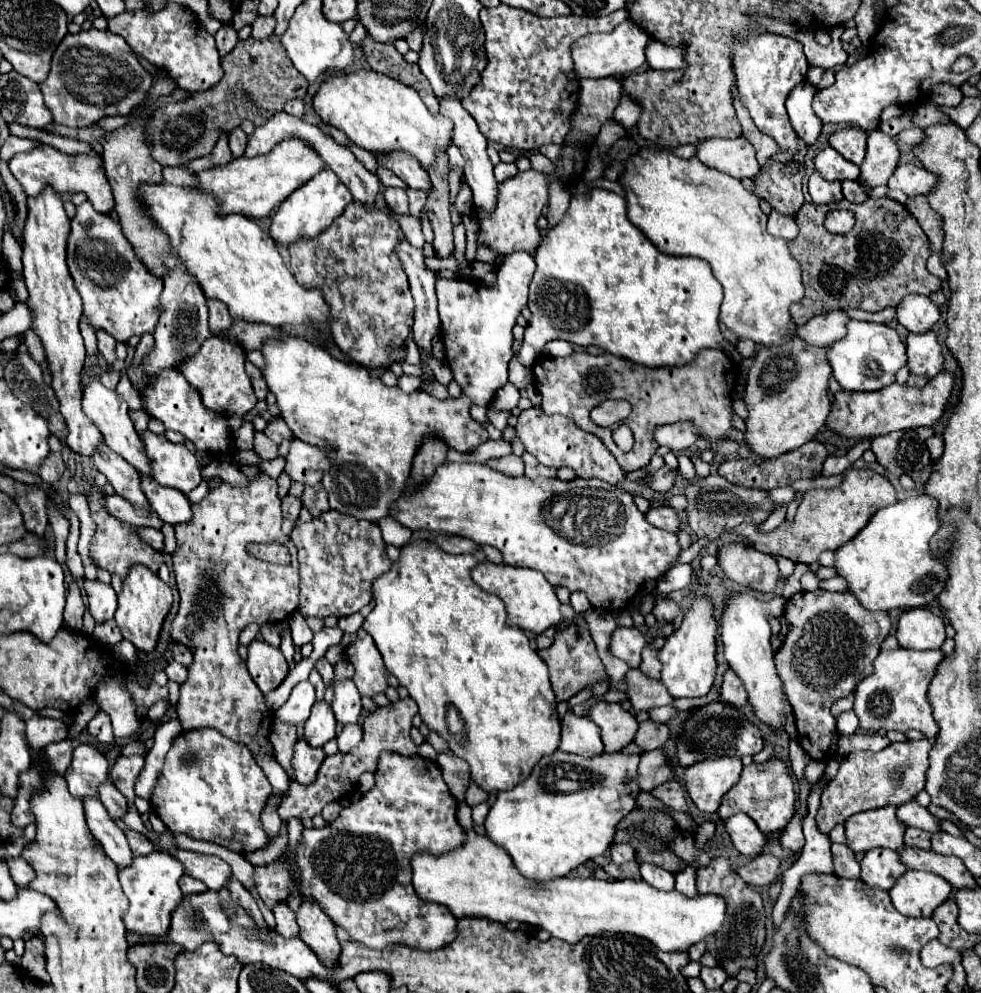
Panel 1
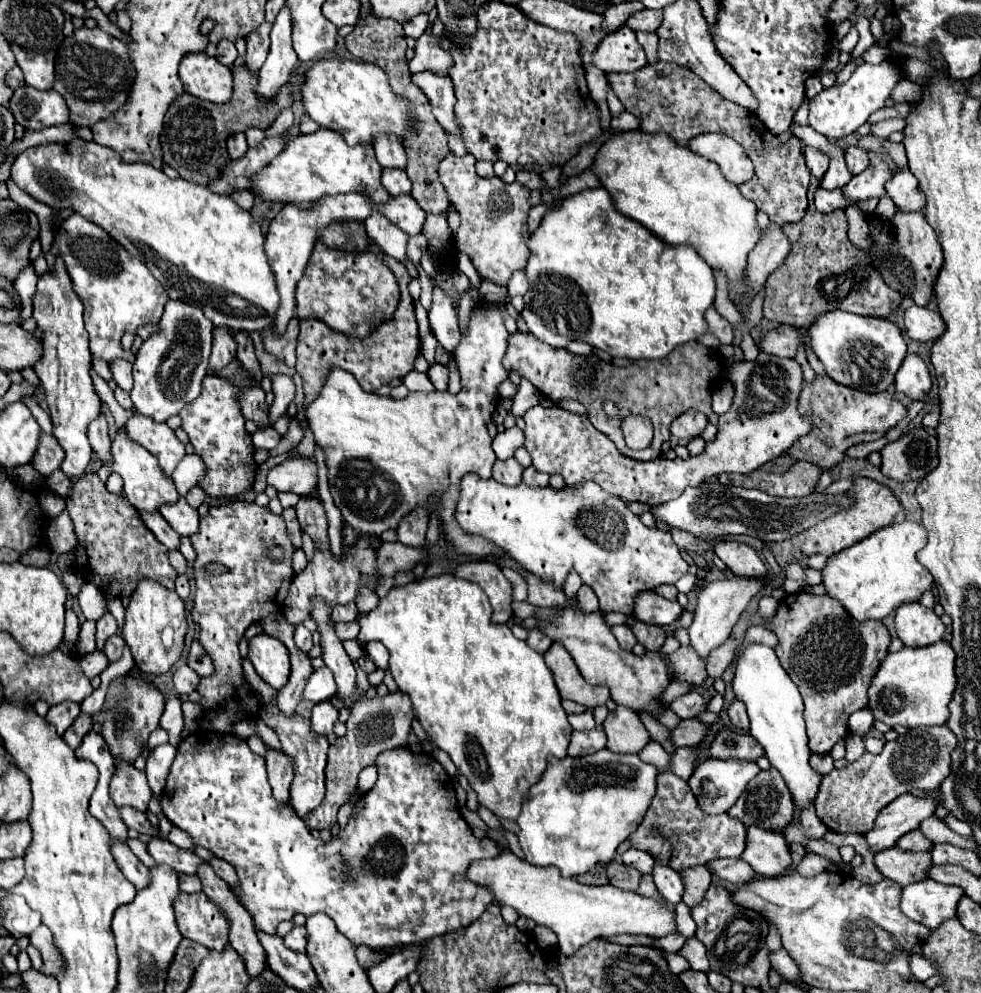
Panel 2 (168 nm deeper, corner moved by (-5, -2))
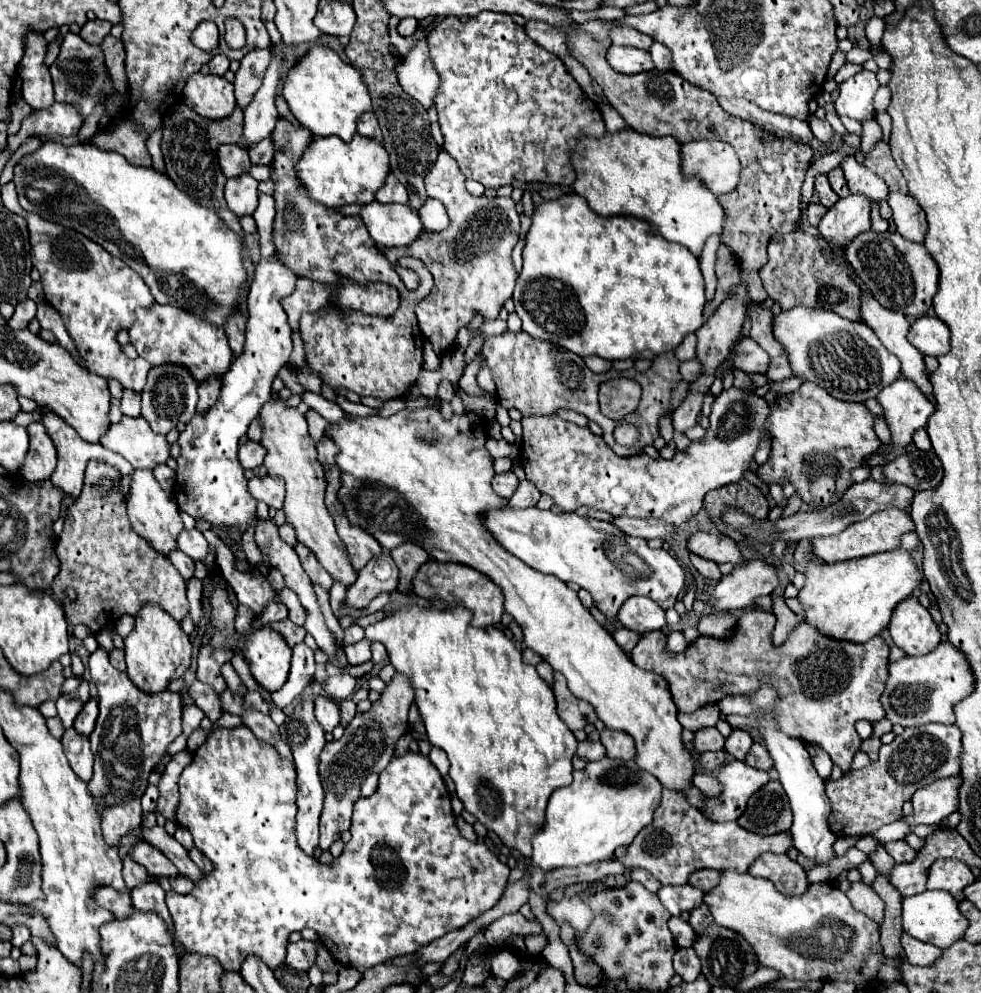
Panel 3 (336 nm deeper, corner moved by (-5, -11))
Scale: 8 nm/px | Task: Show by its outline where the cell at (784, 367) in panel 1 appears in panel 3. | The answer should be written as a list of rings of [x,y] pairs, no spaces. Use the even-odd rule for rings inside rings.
[[[731,387],[725,389],[711,407],[711,425],[707,429],[705,439],[693,441],[691,447],[683,453],[677,451],[675,459],[651,459],[649,455],[635,455],[635,457],[619,457],[615,455],[607,443],[593,435],[587,427],[577,427],[575,423],[563,421],[559,417],[523,417],[523,447],[521,447],[521,465],[525,467],[527,479],[531,479],[541,493],[553,497],[555,505],[563,511],[575,511],[579,505],[587,505],[599,511],[631,517],[661,517],[675,525],[681,525],[695,517],[703,507],[703,497],[707,491],[737,483],[745,477],[755,461],[755,453],[765,439],[771,439],[767,431],[767,417],[771,415],[771,403],[767,403],[761,395],[757,395],[755,387],[739,389]]]

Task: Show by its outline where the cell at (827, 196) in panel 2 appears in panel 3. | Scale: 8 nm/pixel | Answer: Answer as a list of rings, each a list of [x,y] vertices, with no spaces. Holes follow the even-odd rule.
[[[811,203],[809,205],[809,209],[807,209],[807,217],[809,217],[809,223],[813,225],[813,227],[817,227],[819,225],[819,221],[821,221],[821,217],[827,213],[827,207],[823,207],[821,203]]]

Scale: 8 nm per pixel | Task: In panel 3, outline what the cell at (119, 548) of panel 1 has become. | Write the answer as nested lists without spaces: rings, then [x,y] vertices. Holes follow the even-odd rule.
[[[89,461],[83,491],[67,509],[65,529],[55,547],[61,571],[51,585],[53,595],[61,603],[69,621],[73,625],[87,625],[91,633],[99,633],[103,627],[115,625],[123,613],[137,615],[143,603],[157,603],[177,621],[181,621],[189,611],[185,581],[179,577],[179,571],[131,529],[125,499],[115,489],[119,477],[119,471],[111,465]],[[67,587],[77,591],[75,601],[67,597]]]

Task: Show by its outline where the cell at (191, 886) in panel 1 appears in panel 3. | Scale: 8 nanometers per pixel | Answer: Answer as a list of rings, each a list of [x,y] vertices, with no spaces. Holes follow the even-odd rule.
[[[175,877],[175,879],[171,879],[171,887],[173,887],[173,891],[175,893],[181,893],[181,895],[187,895],[187,893],[191,893],[191,889],[193,889],[193,883],[187,879],[187,877]]]

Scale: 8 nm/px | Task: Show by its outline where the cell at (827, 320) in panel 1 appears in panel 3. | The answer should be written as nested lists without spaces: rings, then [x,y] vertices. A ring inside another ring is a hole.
[[[743,337],[737,355],[733,359],[733,369],[741,369],[745,373],[765,373],[769,367],[769,355],[755,343],[751,337]]]

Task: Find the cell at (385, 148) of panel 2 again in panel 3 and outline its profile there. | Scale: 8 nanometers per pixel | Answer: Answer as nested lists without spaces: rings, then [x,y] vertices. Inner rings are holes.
[[[369,113],[369,115],[365,115],[363,119],[359,119],[357,127],[359,127],[359,135],[369,137],[369,139],[375,139],[377,143],[385,145],[385,143],[383,143],[381,129],[379,129],[379,123],[377,123],[377,117],[375,117],[375,115],[371,115],[371,113]]]

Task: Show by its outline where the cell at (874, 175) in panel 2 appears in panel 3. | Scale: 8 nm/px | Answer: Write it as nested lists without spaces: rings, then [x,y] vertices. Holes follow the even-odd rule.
[[[853,193],[845,199],[839,199],[821,219],[819,233],[829,243],[847,245],[851,239],[855,239],[859,233],[871,231],[871,219],[869,219],[869,205],[867,197],[863,193]]]

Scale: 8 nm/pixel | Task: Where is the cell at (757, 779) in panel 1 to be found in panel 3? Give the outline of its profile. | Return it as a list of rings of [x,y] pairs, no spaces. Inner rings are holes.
[[[769,781],[765,787],[755,791],[737,819],[737,823],[759,835],[775,835],[791,829],[793,817],[789,809],[789,799],[779,781]]]

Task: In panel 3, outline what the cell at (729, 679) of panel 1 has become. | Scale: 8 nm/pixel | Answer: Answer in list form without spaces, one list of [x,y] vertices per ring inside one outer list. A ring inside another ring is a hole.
[[[735,729],[725,741],[725,751],[729,751],[735,759],[743,759],[749,753],[751,745],[753,745],[753,737],[743,729]]]

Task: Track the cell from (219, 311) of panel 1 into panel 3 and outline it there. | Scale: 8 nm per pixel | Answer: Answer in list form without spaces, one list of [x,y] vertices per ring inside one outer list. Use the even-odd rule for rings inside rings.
[[[213,375],[207,381],[199,383],[199,403],[197,403],[197,411],[199,413],[209,409],[217,401],[219,389],[221,389],[221,379],[217,375]]]

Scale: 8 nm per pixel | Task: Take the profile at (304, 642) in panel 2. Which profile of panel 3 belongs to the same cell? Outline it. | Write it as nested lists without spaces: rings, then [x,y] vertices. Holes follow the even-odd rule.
[[[299,643],[293,647],[293,661],[291,661],[291,671],[289,671],[289,679],[287,685],[281,687],[281,691],[273,693],[273,701],[279,707],[287,707],[291,705],[297,695],[303,693],[303,689],[307,687],[307,683],[311,681],[315,673],[315,659],[313,659],[313,649],[307,647],[305,643]]]

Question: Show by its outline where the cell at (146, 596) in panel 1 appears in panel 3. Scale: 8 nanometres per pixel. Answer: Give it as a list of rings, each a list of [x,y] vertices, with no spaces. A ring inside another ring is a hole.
[[[143,605],[135,617],[133,631],[125,637],[125,661],[129,665],[129,679],[145,693],[165,691],[169,681],[183,677],[191,665],[191,641],[181,625],[169,617],[159,605]]]

